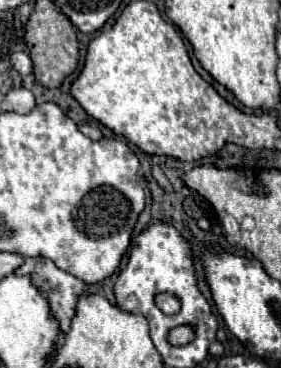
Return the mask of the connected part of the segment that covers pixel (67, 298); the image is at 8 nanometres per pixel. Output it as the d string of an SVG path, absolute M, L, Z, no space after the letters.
M48 258L30 260L24 266L26 272L32 270L32 284L46 296L50 304L50 316L58 320L62 332L68 332L70 320L76 314L76 300L86 296L86 284L70 272L56 268L56 264L52 264Z

